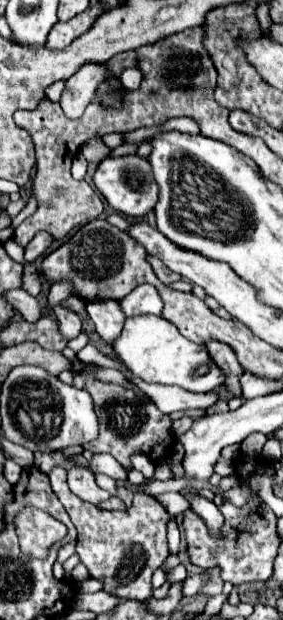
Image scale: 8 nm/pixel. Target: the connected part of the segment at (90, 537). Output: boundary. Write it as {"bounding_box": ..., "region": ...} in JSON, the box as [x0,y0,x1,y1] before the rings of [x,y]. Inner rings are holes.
{"bounding_box":[48,466,170,600],"region":[[[56,466],[48,474],[48,478],[52,490],[56,492],[58,500],[62,502],[72,524],[78,530],[76,552],[80,556],[80,562],[88,568],[90,578],[100,580],[108,594],[114,594],[122,600],[128,600],[130,592],[152,592],[152,560],[166,560],[168,556],[166,522],[170,514],[166,512],[166,508],[154,496],[140,490],[134,494],[132,506],[128,510],[102,510],[72,494],[66,482],[66,474],[68,472],[62,466]]]}

